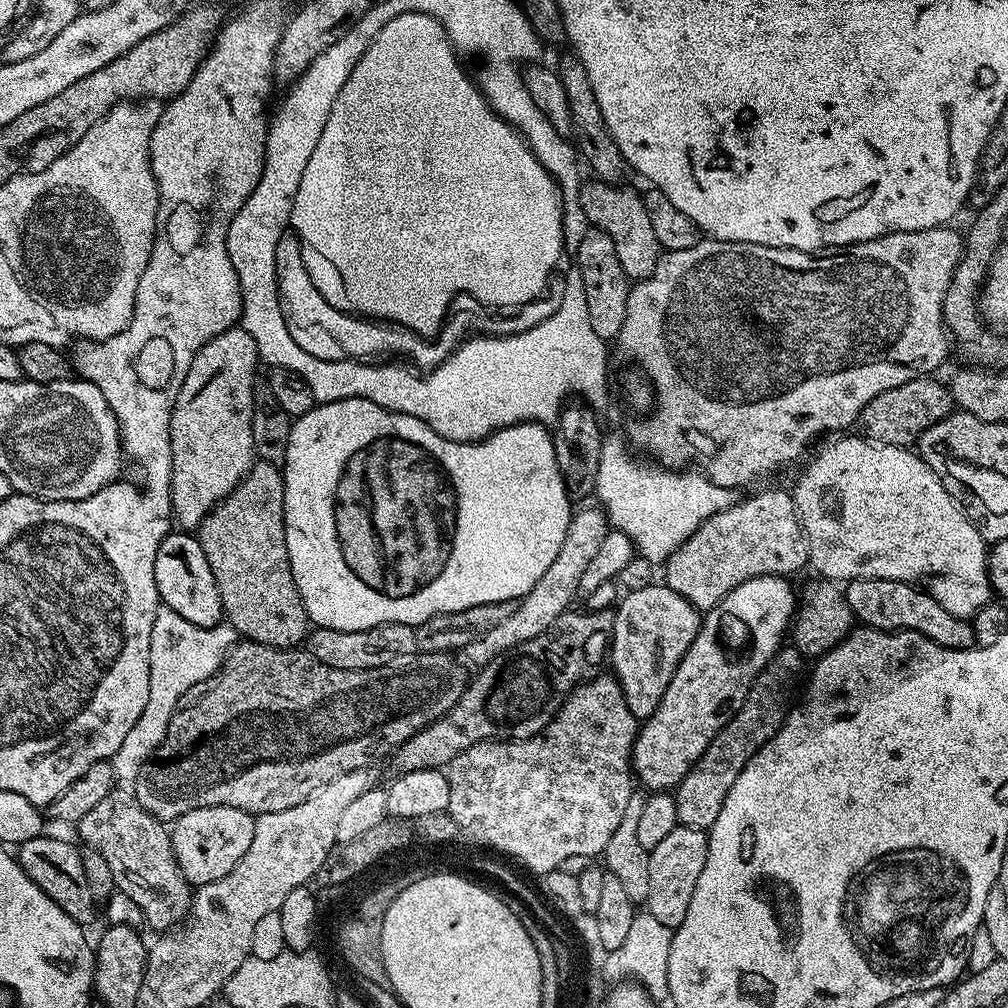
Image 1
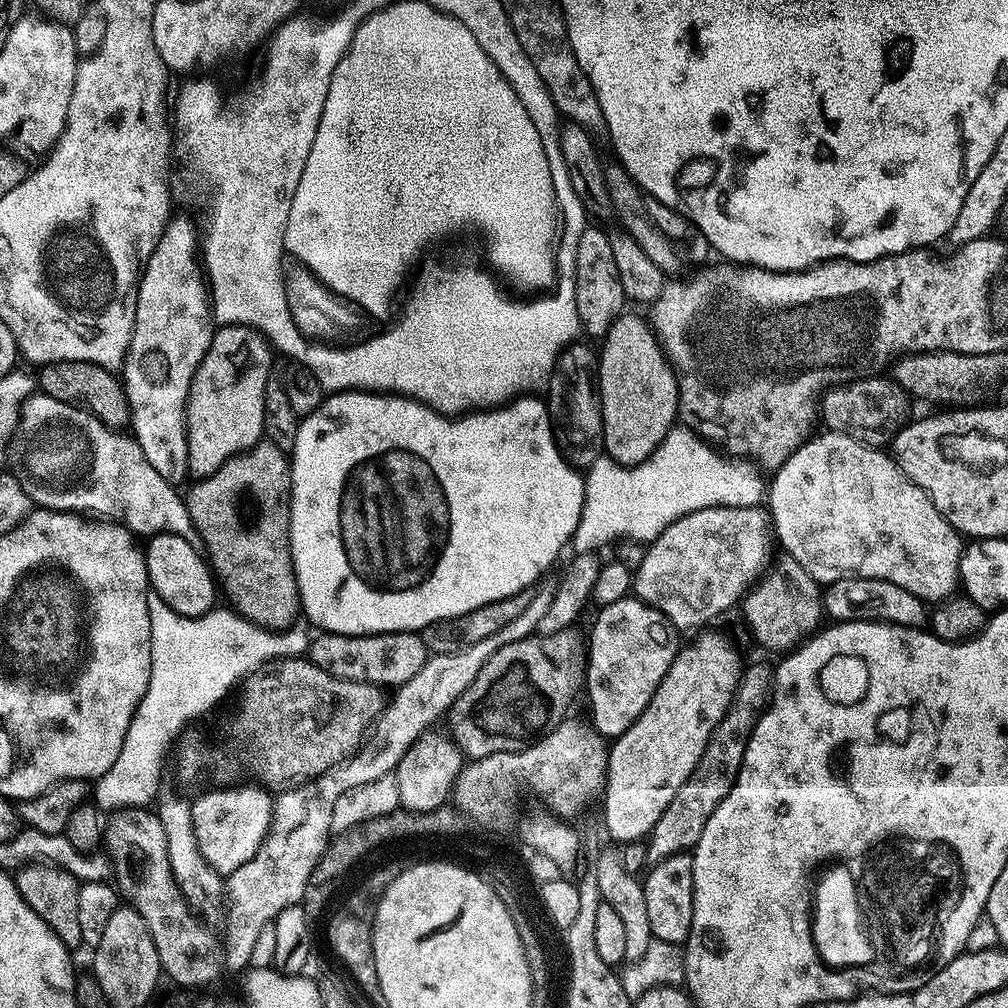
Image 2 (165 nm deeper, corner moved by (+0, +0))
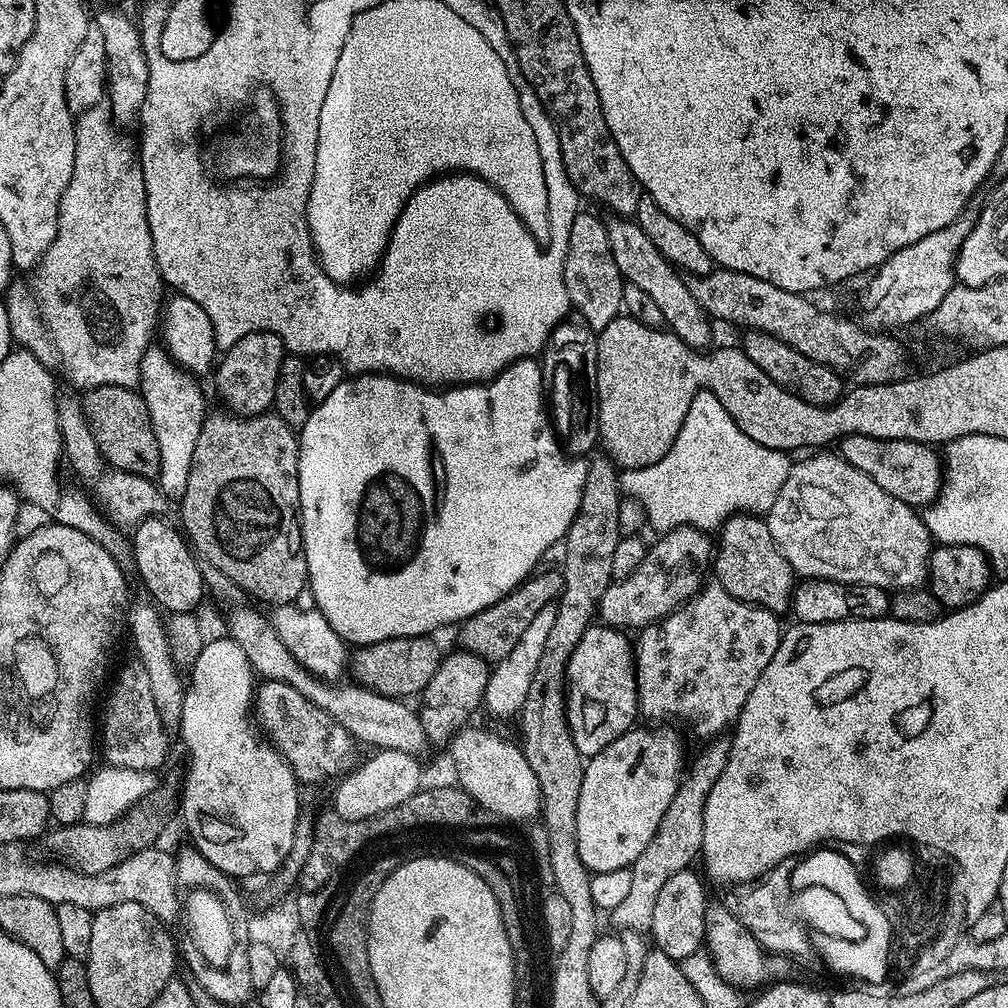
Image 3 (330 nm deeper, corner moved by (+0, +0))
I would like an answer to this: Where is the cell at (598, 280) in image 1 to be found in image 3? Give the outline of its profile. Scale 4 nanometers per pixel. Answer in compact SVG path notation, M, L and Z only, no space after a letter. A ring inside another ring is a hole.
M588 210L580 211L570 226L568 248L563 254L564 281L566 282L569 305L574 309L575 315L589 328L599 330L606 327L615 316L621 315L624 307L624 286L626 283L623 274L618 270L618 262L614 262L614 254L610 250L607 223L603 219L600 221L598 217L591 216Z

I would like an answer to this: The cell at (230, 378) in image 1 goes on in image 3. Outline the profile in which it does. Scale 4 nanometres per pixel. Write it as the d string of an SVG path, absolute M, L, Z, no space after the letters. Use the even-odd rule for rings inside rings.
M245 331L244 337L219 357L214 368L216 388L224 399L223 407L237 416L258 416L269 411L276 402L278 374L285 355L286 349L278 334Z

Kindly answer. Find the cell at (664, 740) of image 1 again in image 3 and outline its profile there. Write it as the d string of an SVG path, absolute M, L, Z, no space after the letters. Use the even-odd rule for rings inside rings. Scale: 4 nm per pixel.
M640 727L624 732L617 740L610 742L606 750L591 757L584 765L582 794L578 794L576 845L589 873L631 868L634 858L646 850L646 842L654 838L654 830L658 830L658 822L662 822L662 814L666 814L666 806L670 806L680 785L682 768L680 772L679 742L664 732Z

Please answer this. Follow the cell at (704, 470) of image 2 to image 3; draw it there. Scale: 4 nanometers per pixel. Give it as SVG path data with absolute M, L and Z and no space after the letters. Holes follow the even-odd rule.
M702 388L698 394L694 394L694 402L690 402L690 410L686 410L680 434L681 436L672 440L670 450L666 450L666 454L658 462L645 468L629 468L620 477L621 489L642 502L648 515L648 524L656 527L657 533L670 532L684 525L701 530L716 530L731 516L766 514L770 511L772 501L778 498L788 471L793 466L793 461L788 460L787 451L767 448L745 438L744 431L736 425L734 418L730 418L726 406L718 402L709 388Z

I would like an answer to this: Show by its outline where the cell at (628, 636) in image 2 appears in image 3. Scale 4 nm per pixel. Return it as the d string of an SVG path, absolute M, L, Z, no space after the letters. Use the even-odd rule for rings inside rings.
M603 622L593 623L592 627L586 630L586 634L582 634L582 642L574 646L574 654L570 654L566 677L568 729L574 738L574 746L578 746L581 756L585 758L591 758L606 750L610 742L614 742L624 732L629 731L638 720L634 644L631 639L627 640L623 635L625 633L621 629Z

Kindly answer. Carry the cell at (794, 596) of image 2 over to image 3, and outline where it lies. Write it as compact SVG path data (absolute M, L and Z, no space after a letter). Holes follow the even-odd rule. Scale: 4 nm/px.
M737 514L724 521L718 535L721 548L719 544L714 556L718 583L742 602L757 604L777 614L787 613L792 607L792 593L798 577L774 542L767 519L756 514Z

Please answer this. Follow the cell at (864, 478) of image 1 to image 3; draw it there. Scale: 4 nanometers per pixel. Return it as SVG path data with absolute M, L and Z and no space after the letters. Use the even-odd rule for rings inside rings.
M820 450L815 454L808 454L805 460L796 460L792 469L788 471L786 482L778 494L778 498L772 501L772 508L766 513L768 529L774 538L774 542L780 548L781 554L790 562L793 572L800 578L811 578L814 580L837 580L843 584L869 584L878 586L885 590L907 590L923 585L928 578L928 560L932 556L934 541L924 525L924 517L913 505L894 498L890 493L878 486L874 478L870 478L862 470L858 470L846 462L843 456L832 450Z

